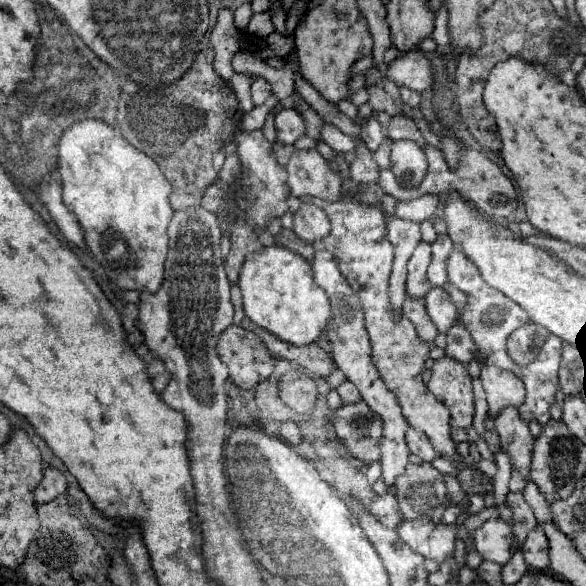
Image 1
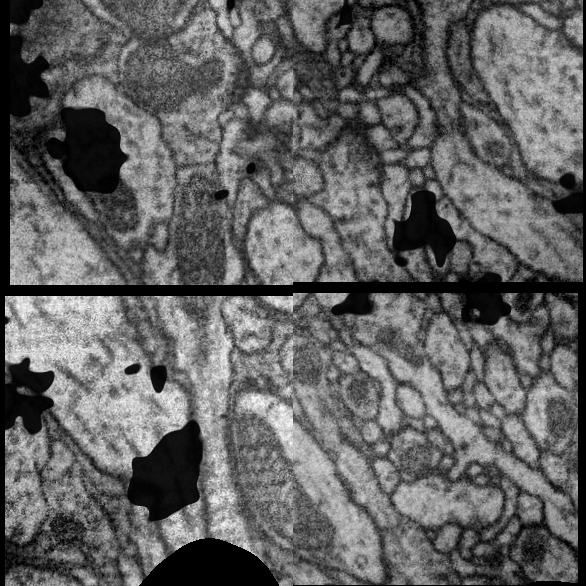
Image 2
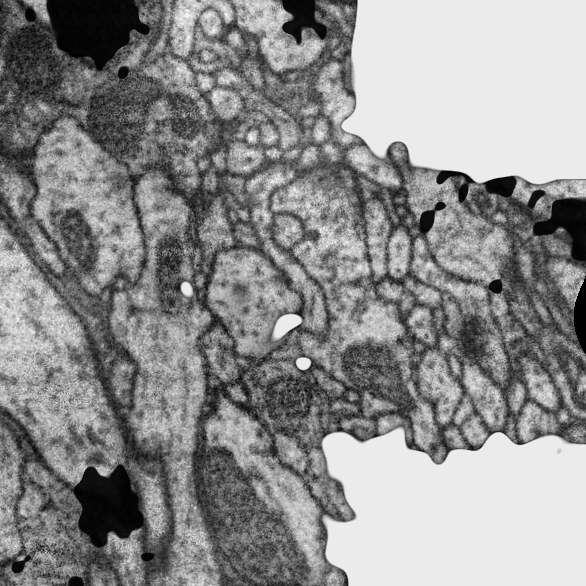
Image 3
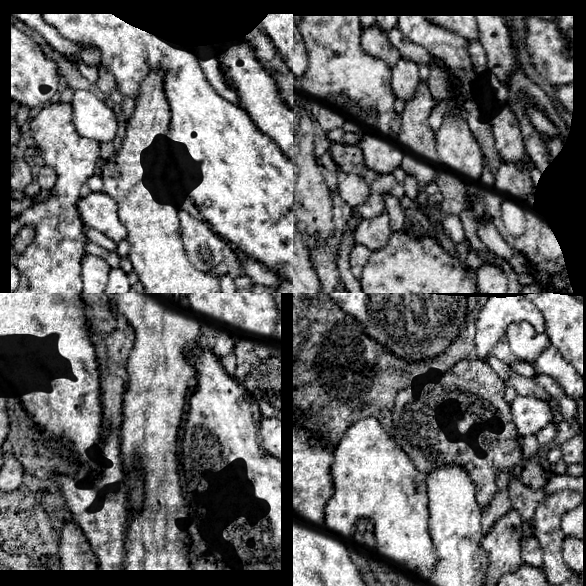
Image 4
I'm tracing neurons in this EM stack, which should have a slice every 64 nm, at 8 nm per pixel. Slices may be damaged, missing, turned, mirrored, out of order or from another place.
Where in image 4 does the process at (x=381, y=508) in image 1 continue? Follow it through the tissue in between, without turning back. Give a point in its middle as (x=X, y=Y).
(x=360, y=255)

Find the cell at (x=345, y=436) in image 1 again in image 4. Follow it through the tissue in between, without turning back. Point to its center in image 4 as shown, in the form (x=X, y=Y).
(x=350, y=158)

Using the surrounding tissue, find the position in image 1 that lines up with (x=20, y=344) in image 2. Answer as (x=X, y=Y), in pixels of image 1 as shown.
(x=15, y=366)

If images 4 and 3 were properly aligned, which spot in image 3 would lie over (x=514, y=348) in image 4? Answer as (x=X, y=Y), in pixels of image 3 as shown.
(x=204, y=38)

